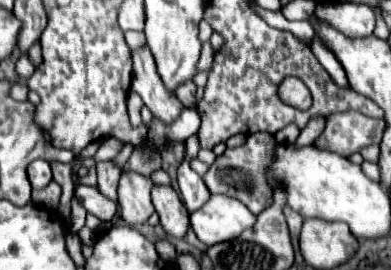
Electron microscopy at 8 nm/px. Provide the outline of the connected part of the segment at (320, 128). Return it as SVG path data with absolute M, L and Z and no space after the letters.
M312 118L312 120L308 122L308 126L300 132L296 144L302 144L302 146L314 144L314 140L324 132L324 124L326 124L326 120L322 120L322 118Z

